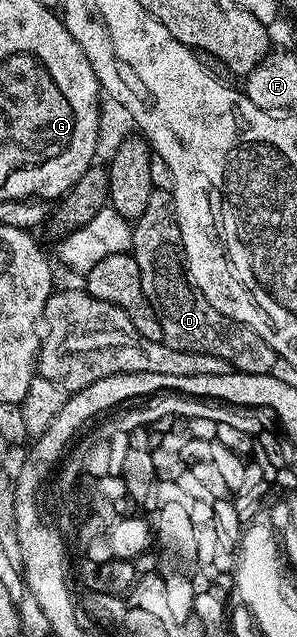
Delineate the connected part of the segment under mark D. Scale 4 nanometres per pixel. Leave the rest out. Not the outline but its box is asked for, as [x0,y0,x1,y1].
[131,191,276,375]

